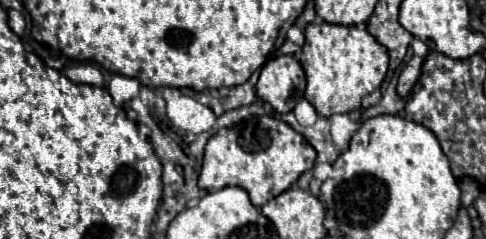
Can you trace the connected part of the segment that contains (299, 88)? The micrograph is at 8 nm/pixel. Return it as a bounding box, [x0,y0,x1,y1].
[256,55,306,113]

